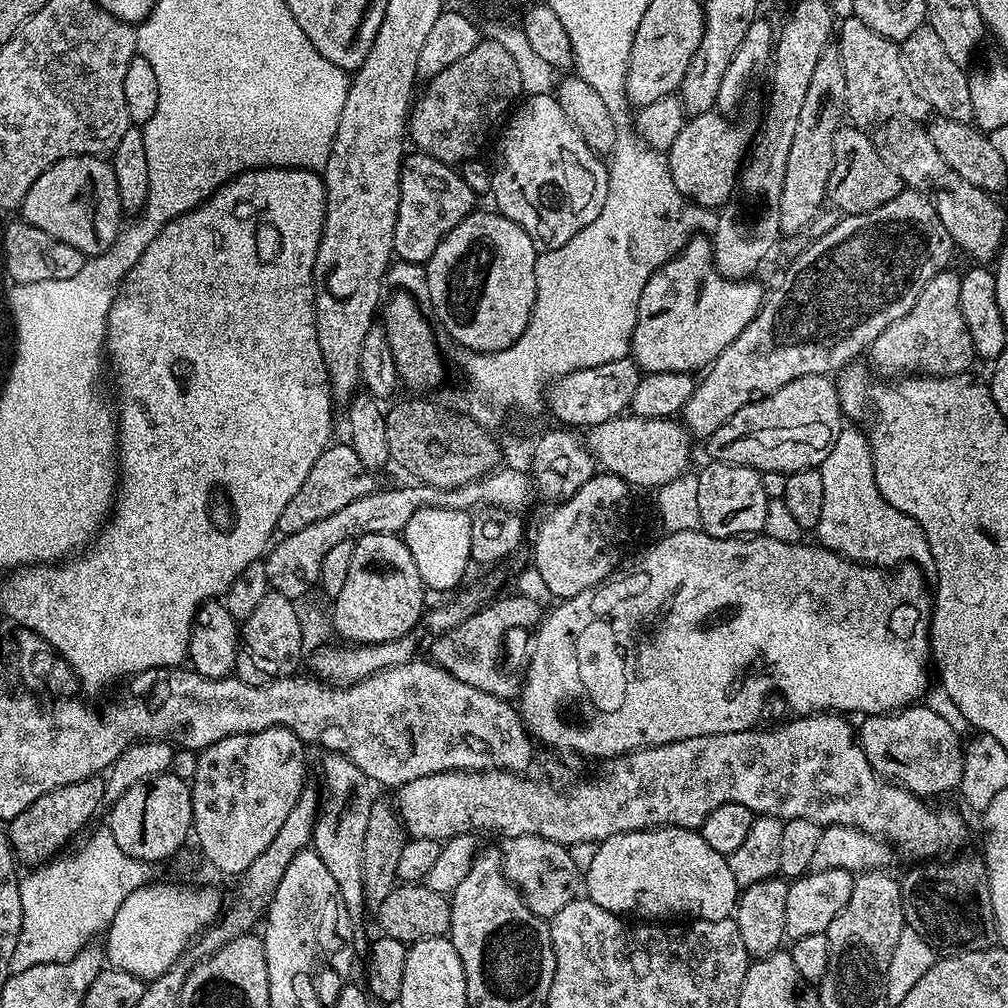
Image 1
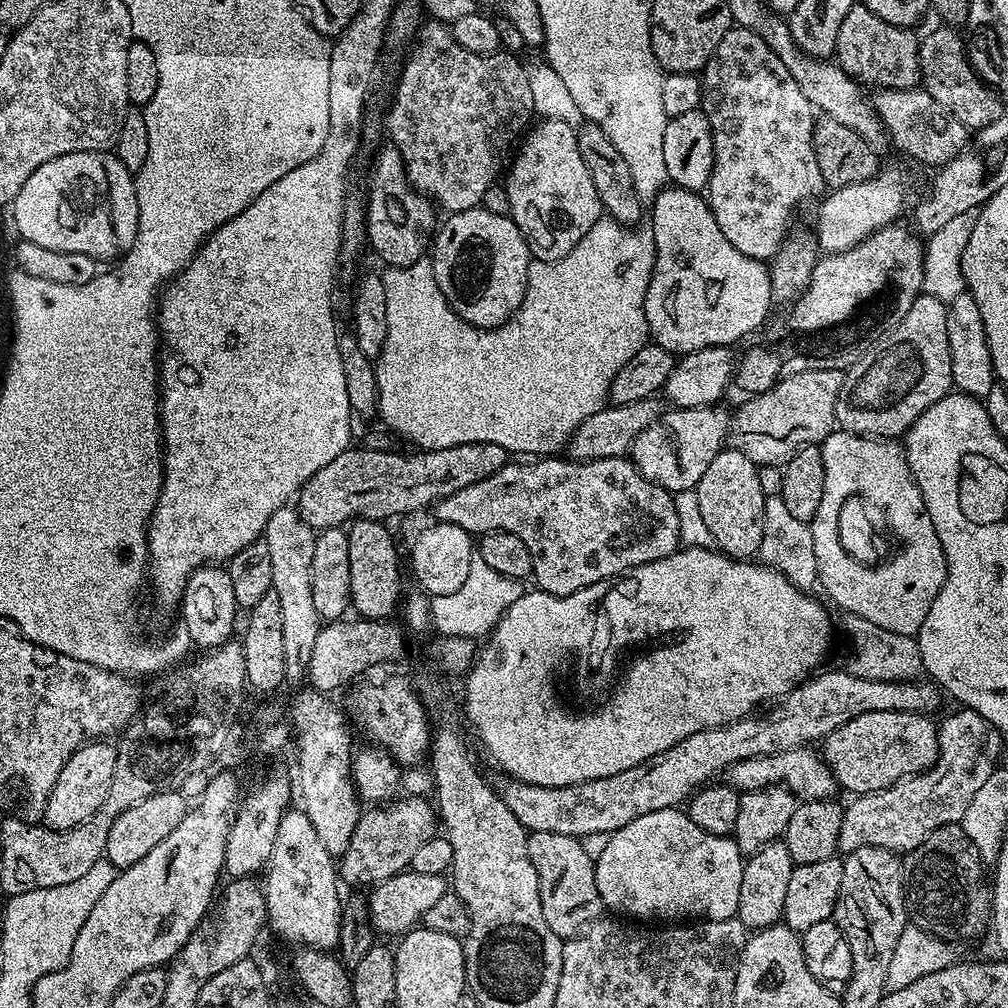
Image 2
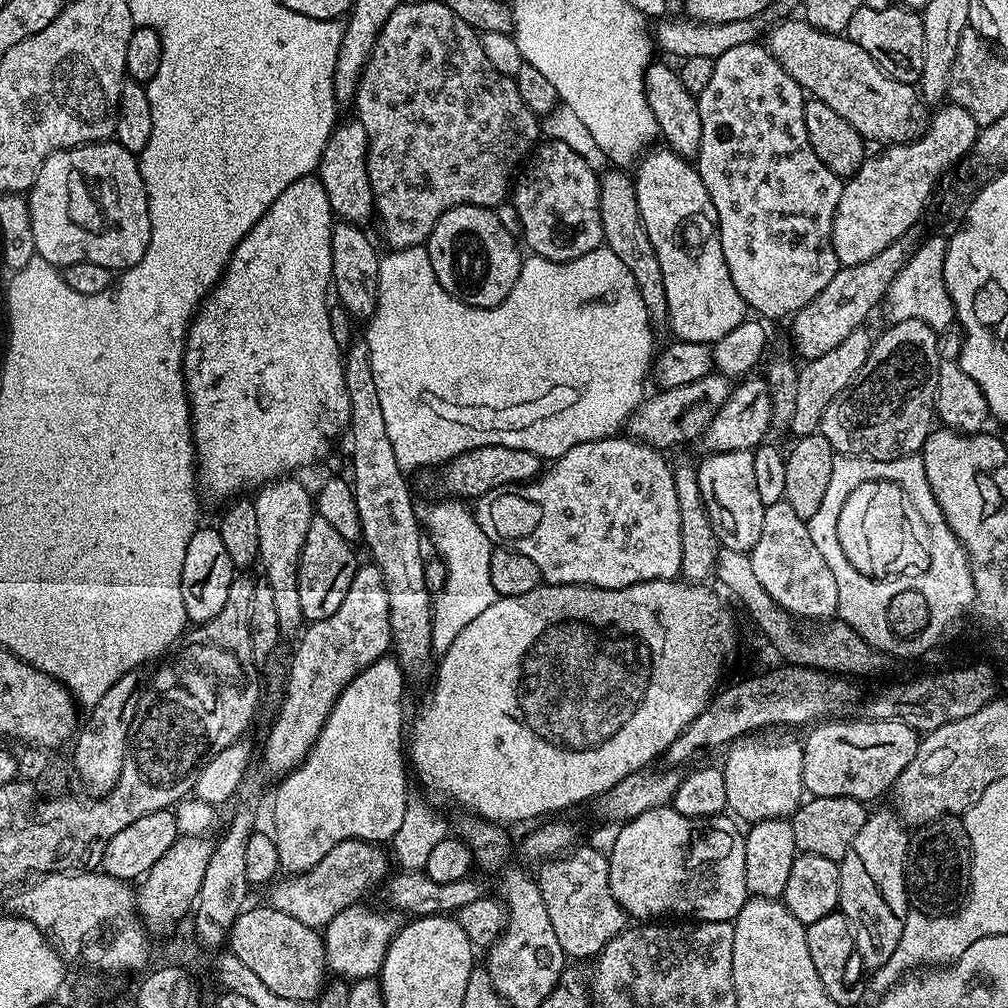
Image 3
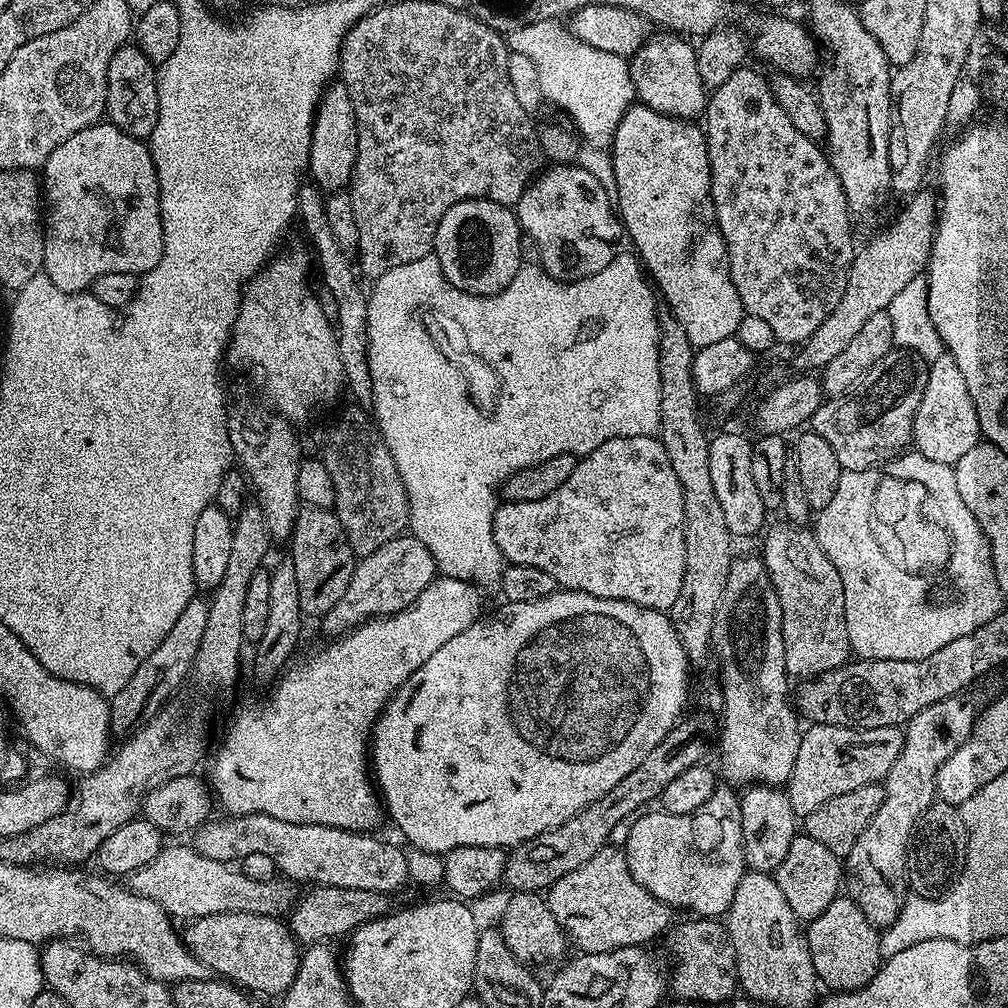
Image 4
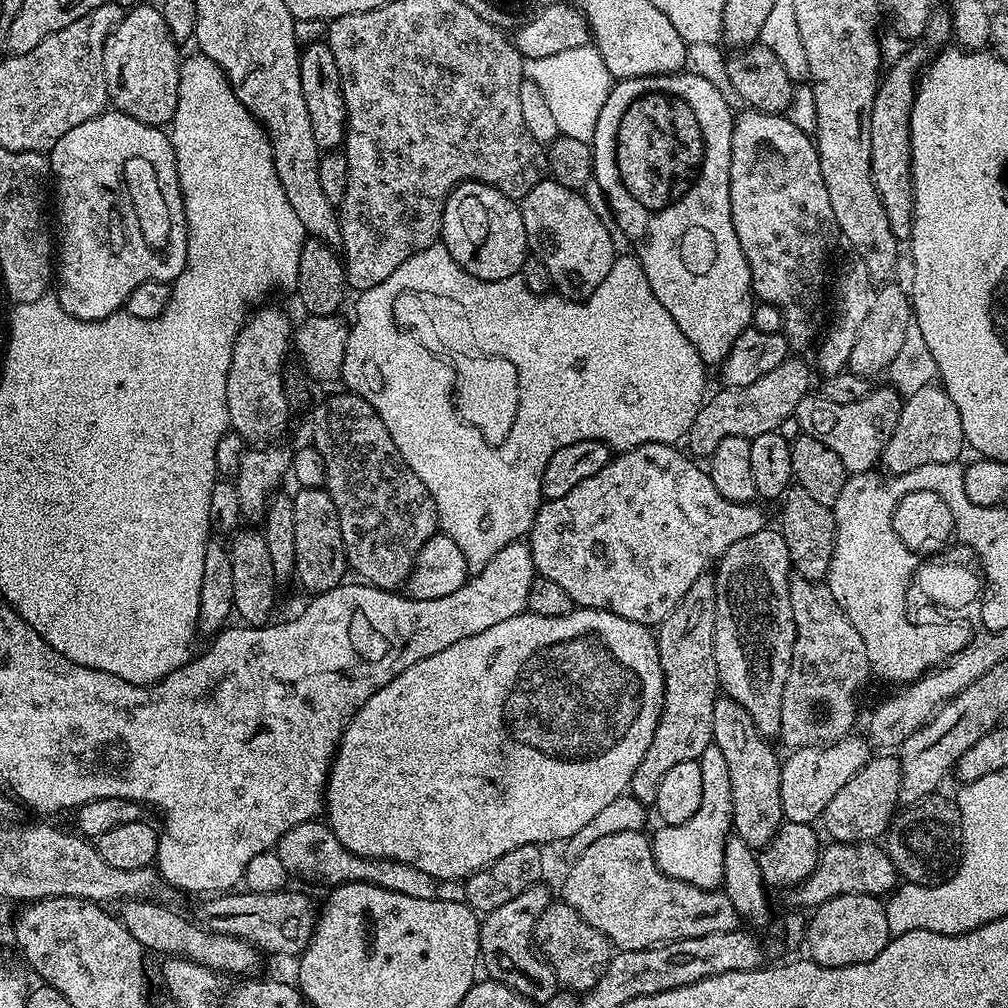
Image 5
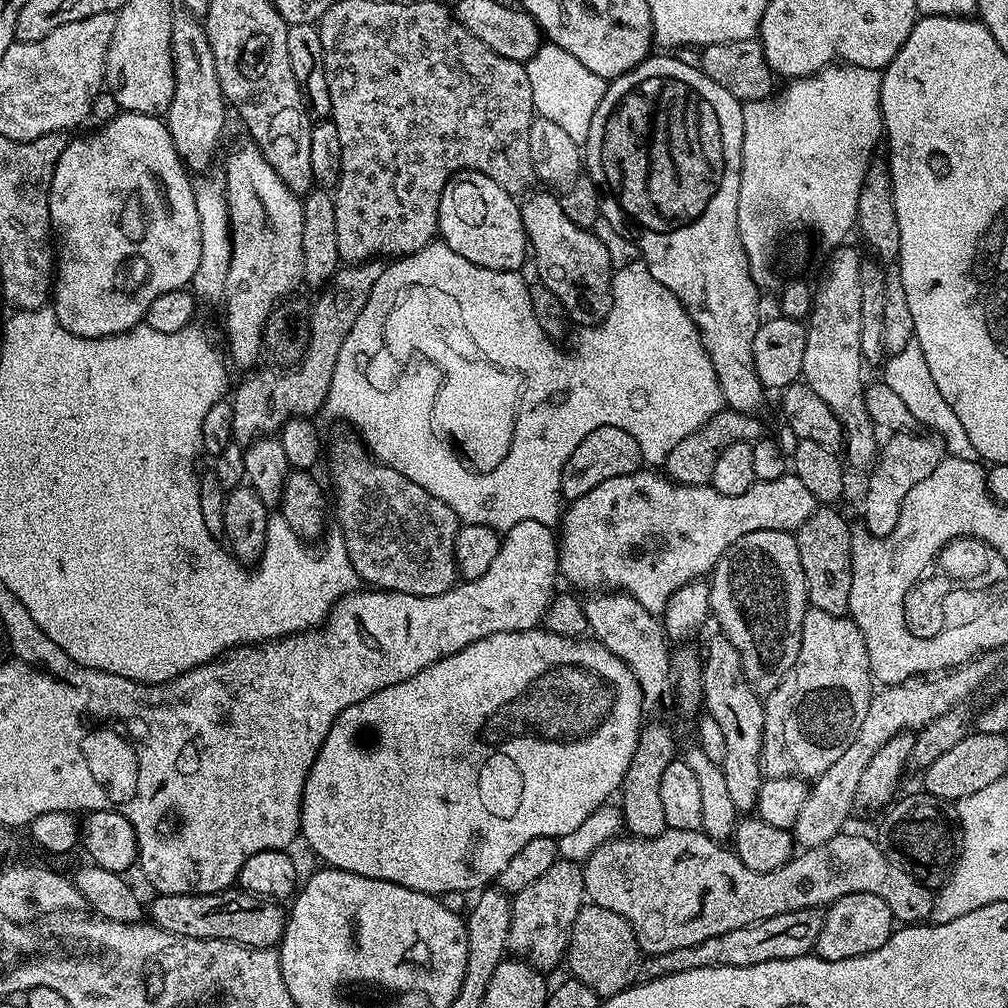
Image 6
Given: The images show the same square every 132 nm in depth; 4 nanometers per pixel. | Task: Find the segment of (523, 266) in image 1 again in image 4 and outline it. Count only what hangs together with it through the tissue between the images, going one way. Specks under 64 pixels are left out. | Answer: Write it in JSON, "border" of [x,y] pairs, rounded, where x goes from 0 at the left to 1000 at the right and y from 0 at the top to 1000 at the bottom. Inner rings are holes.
{"border":[[[459,198],[438,212],[438,220],[435,220],[433,229],[431,253],[438,261],[438,272],[454,288],[464,289],[467,293],[490,293],[506,284],[510,272],[514,272],[518,264],[514,248],[516,233],[516,221],[512,219],[512,211],[505,203],[485,198]]]}

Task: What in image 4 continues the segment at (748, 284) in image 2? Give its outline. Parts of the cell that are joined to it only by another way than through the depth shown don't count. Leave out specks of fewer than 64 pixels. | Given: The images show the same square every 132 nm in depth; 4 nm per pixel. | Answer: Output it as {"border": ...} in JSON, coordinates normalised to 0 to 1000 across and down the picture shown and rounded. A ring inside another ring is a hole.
{"border":[[[631,101],[613,121],[607,134],[605,152],[613,181],[613,196],[609,202],[618,229],[622,237],[623,234],[627,237],[626,245],[633,251],[658,301],[667,309],[669,315],[673,315],[677,327],[681,327],[681,335],[685,335],[688,346],[705,343],[707,339],[716,339],[716,335],[730,333],[740,311],[736,296],[732,296],[732,288],[728,288],[728,280],[724,276],[722,245],[718,243],[710,219],[702,136],[698,134],[697,126],[686,119],[674,119],[671,115],[662,115]]]}

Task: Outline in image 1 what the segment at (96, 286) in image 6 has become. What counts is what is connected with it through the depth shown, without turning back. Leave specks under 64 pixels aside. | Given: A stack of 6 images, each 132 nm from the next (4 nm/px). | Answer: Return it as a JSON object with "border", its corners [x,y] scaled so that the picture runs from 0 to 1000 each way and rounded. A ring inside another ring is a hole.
{"border":[[[70,155],[50,165],[50,169],[43,171],[38,181],[30,185],[22,203],[23,210],[23,221],[46,228],[46,232],[58,236],[58,240],[65,240],[65,244],[73,244],[73,248],[87,256],[109,248],[121,230],[115,174],[110,162],[98,155]]]}

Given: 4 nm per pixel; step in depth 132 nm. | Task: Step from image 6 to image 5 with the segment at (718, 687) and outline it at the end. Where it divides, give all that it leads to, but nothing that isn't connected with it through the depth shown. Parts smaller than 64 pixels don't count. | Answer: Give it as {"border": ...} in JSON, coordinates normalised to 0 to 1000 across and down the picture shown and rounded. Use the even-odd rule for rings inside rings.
{"border":[[[717,688],[708,696],[706,733],[712,745],[720,751],[720,761],[724,764],[728,828],[747,843],[759,841],[779,816],[774,783],[775,751],[770,751],[769,744],[762,739],[765,738],[763,731],[757,730],[752,720],[748,720],[748,712],[736,704],[734,697]]]}

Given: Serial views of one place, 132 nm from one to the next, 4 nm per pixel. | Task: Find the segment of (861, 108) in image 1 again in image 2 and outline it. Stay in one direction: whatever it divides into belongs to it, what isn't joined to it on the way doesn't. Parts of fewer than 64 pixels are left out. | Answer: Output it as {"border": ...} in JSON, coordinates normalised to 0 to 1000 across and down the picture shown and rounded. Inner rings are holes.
{"border":[[[851,2],[835,18],[827,53],[833,68],[854,84],[866,83],[866,88],[907,87],[913,83],[913,41],[904,28],[875,22],[867,10]]]}

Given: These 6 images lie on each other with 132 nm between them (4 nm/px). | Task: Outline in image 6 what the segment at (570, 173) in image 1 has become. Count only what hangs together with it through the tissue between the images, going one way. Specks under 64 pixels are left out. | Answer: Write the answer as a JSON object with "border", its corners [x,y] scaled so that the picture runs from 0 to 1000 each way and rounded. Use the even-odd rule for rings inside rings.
{"border":[[[536,190],[527,194],[516,202],[516,211],[518,224],[524,233],[527,257],[532,257],[535,281],[554,294],[568,322],[597,321],[607,307],[608,267],[601,244],[588,229],[567,220],[551,193]]]}

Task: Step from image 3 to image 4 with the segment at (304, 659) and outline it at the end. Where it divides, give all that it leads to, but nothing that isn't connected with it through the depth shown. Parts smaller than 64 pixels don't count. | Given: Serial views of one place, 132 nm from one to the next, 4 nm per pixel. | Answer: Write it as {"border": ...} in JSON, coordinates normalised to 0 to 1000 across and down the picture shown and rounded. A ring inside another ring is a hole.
{"border":[[[398,530],[392,536],[375,542],[371,550],[354,555],[353,564],[347,573],[347,581],[343,581],[343,589],[335,593],[335,597],[325,606],[324,611],[320,612],[319,619],[323,626],[333,627],[329,629],[340,629],[364,615],[372,615],[374,611],[390,611],[395,605],[407,601],[411,593],[415,593],[415,589],[419,589],[419,585],[423,585],[423,581],[427,581],[427,577],[432,575],[434,570],[433,556],[425,543],[414,532]]]}

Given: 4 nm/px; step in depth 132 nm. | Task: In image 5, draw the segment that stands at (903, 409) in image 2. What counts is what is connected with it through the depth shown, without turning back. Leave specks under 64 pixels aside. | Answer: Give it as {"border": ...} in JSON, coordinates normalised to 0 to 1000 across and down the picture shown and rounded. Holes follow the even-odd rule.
{"border":[[[866,384],[861,392],[856,393],[855,396],[838,401],[823,399],[813,392],[810,394],[809,391],[800,392],[796,395],[796,399],[792,399],[788,421],[794,424],[793,428],[797,432],[812,435],[812,438],[819,438],[819,442],[823,442],[823,446],[827,446],[827,450],[831,450],[831,454],[835,454],[835,462],[842,470],[866,467],[870,463],[868,460],[871,460],[877,451],[879,438],[883,438],[883,431],[887,431],[887,423],[891,423],[891,411],[895,400],[895,394],[888,385],[876,384]]]}

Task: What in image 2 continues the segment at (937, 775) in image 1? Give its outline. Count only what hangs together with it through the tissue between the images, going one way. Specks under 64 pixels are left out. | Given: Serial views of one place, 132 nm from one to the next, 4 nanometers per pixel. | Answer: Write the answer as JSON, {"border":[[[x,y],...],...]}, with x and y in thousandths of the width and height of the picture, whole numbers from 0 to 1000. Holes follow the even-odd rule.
{"border":[[[867,704],[867,708],[851,708],[851,712],[818,730],[815,746],[825,759],[832,781],[845,786],[841,788],[870,786],[924,762],[933,747],[931,718],[925,713],[915,706]]]}

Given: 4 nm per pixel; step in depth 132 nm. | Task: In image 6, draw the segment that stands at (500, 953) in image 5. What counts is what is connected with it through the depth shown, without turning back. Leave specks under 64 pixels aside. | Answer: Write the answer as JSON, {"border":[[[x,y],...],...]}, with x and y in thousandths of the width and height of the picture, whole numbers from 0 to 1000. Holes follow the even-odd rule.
{"border":[[[554,852],[538,871],[533,871],[522,883],[511,886],[507,890],[508,906],[506,907],[506,923],[504,924],[504,944],[509,949],[520,952],[535,964],[547,966],[552,959],[557,959],[563,942],[563,926],[567,924],[569,911],[573,911],[576,901],[581,896],[579,883],[579,863],[572,854]]]}

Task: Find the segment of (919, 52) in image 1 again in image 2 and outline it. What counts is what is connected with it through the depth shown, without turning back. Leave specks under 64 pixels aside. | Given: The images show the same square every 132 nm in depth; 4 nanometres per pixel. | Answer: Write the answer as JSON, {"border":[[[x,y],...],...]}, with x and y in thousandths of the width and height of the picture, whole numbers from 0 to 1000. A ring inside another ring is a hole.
{"border":[[[932,26],[926,32],[912,37],[913,41],[913,83],[918,91],[927,97],[927,101],[938,105],[950,121],[954,121],[962,129],[971,129],[982,125],[998,111],[997,100],[993,99],[971,73],[964,68],[960,60],[958,40],[945,27]]]}

